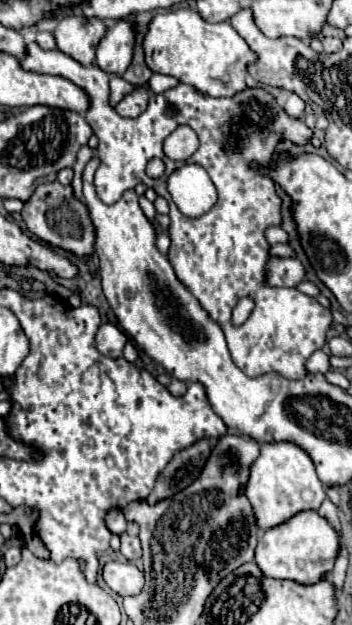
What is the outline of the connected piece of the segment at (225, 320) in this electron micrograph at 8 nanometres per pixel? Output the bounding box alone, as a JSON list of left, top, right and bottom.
[21,43,333,379]

